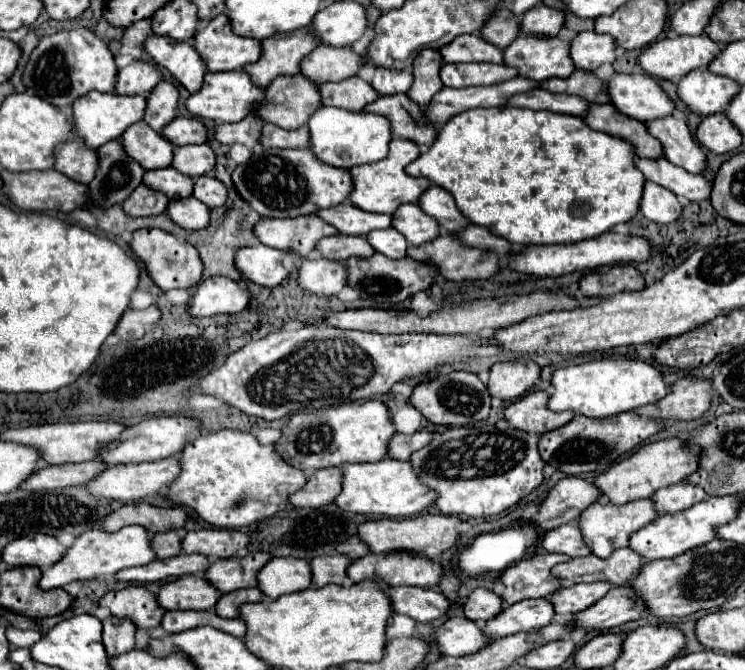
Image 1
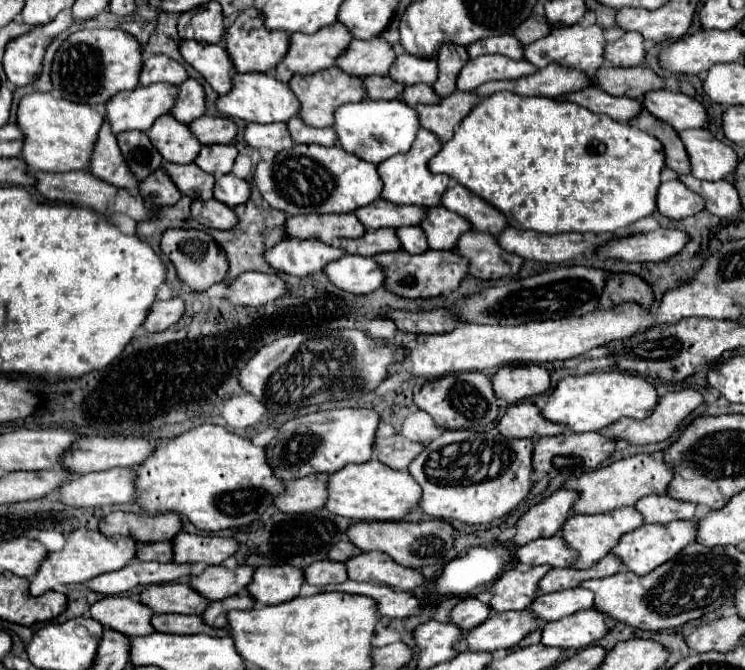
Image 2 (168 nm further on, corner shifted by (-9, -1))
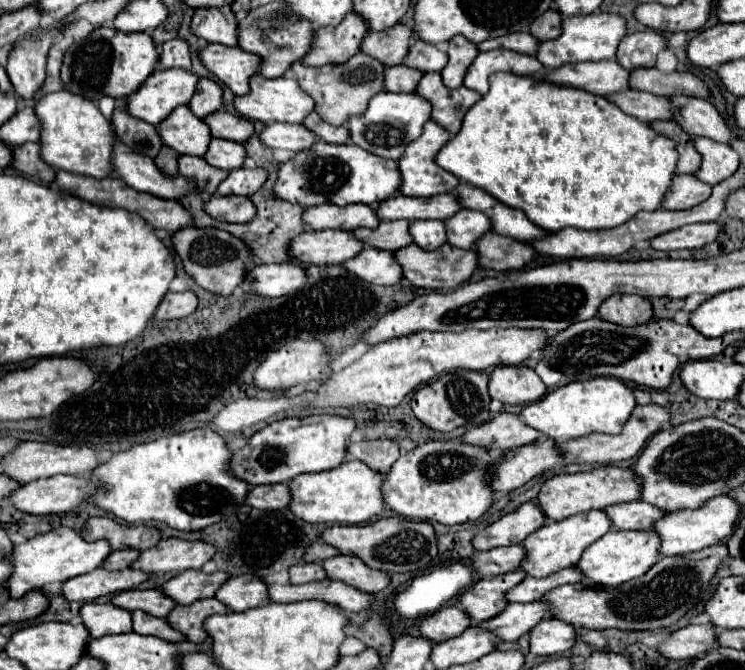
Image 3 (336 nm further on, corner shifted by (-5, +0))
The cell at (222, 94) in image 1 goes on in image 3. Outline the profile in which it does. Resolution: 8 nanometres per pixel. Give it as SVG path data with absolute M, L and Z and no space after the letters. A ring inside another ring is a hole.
M255 76L255 78L251 78L251 92L235 98L235 108L241 116L245 116L249 120L261 120L265 124L271 124L271 122L301 124L303 118L313 112L313 106L315 106L315 100L309 98L309 94L305 94L299 88L295 78L285 78L285 76L275 78L275 80Z

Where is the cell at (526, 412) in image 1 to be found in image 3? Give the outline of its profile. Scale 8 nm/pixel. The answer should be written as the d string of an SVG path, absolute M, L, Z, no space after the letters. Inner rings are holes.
M501 412L493 420L481 424L481 426L471 426L461 436L461 442L479 446L485 450L493 450L493 452L507 452L517 446L533 444L539 440L539 436L541 434L531 430L525 422L521 422L519 416Z

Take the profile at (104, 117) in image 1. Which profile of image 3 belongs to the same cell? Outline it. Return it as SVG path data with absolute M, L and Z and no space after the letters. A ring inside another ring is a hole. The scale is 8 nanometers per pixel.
M155 70L141 88L127 96L129 114L159 126L177 106L187 104L195 94L199 76L191 70Z

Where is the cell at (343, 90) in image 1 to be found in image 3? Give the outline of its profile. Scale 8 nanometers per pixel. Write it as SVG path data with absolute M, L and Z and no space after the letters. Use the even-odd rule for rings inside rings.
M405 64L389 66L385 70L385 90L389 90L389 92L415 92L421 76L423 76L421 70L411 70Z

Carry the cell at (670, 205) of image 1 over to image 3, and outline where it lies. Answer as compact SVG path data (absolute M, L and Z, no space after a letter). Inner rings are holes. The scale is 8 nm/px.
M675 176L671 192L667 192L663 200L663 208L667 210L687 210L711 196L711 186L701 182L695 176Z

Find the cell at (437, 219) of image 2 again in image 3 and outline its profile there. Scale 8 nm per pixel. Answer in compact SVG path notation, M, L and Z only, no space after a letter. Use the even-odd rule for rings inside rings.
M461 210L445 220L445 226L449 244L457 248L473 248L475 242L491 230L489 218L479 210Z

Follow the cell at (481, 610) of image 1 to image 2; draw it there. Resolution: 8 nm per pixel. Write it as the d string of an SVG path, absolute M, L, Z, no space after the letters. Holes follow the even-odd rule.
M467 597L467 599L459 601L455 605L455 609L451 611L453 623L457 623L465 631L471 631L473 627L477 627L489 615L491 615L491 607L487 607L487 603L479 601L477 597Z

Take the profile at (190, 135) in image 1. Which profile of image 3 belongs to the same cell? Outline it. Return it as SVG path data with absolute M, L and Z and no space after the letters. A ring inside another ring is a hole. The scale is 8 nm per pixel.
M213 112L211 116L205 118L205 122L211 126L211 136L215 136L215 138L245 142L255 132L251 120L229 114L229 112Z

